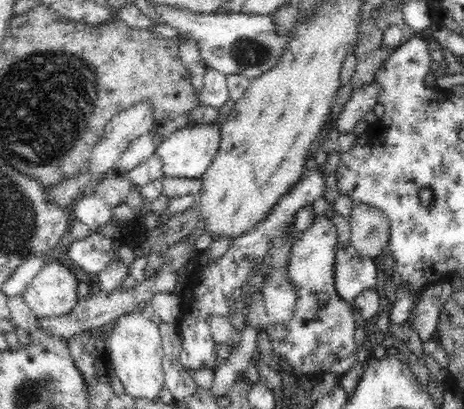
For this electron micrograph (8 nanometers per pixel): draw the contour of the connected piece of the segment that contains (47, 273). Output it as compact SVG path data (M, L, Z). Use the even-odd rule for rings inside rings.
M47 259L21 295L39 319L65 316L78 303L78 283L67 266Z

